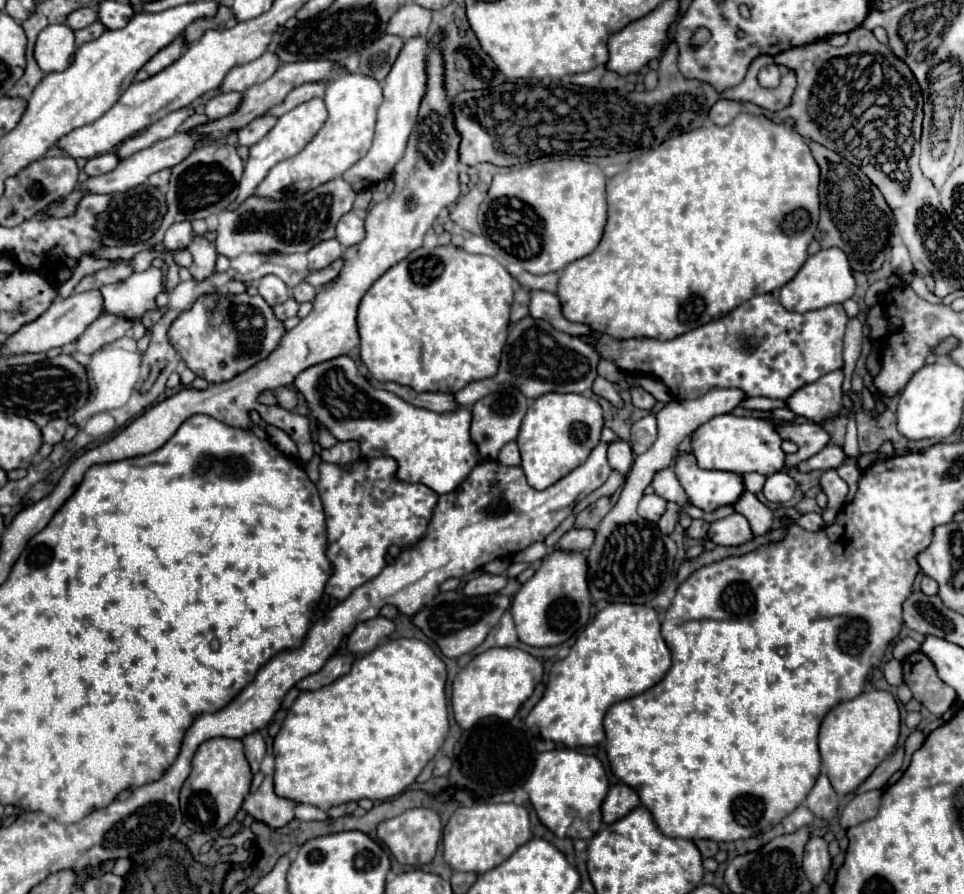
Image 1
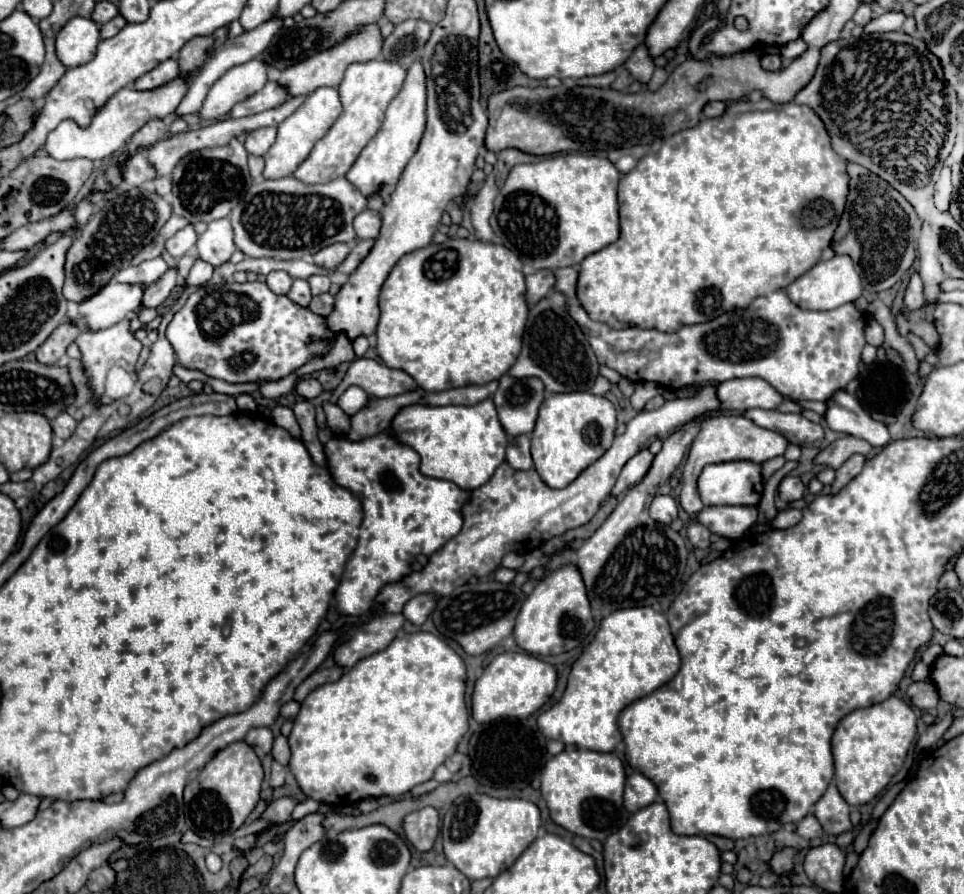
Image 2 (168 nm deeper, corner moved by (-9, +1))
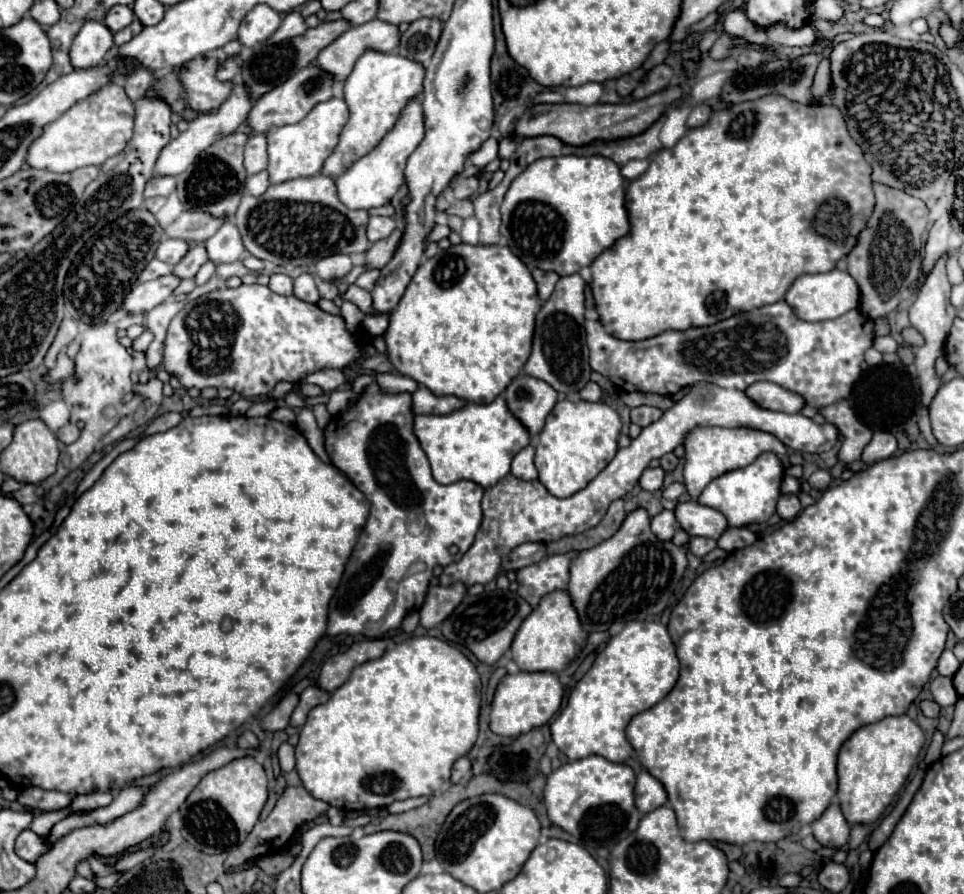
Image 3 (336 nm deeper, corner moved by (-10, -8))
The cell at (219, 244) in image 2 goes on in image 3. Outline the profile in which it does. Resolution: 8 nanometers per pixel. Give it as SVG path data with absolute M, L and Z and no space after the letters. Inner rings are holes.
M232 220L226 222L212 238L206 240L206 250L214 264L240 260L240 254L244 252L244 244L238 226Z

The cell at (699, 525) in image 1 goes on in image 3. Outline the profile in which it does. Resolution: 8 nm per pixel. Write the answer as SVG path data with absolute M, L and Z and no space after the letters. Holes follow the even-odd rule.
M692 538L688 548L694 556L706 556L710 550L716 548L716 540L712 540L712 538Z

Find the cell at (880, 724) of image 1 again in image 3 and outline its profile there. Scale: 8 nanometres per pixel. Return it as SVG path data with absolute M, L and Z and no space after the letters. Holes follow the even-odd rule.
M888 716L880 722L862 726L842 744L838 754L838 800L850 826L878 820L906 784L922 746L924 732L908 716Z

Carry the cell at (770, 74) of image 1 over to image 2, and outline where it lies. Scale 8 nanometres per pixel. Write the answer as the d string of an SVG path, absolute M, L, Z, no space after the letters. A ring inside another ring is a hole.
M763 55L763 59L761 59L761 65L763 65L763 69L765 71L771 71L771 73L775 73L775 71L779 71L781 69L781 57L779 55Z

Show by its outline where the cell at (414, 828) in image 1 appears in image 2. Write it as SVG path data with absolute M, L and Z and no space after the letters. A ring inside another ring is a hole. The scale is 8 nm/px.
M423 807L419 811L405 815L403 819L405 837L409 845L419 853L427 853L433 849L439 829L441 829L441 821L435 807Z

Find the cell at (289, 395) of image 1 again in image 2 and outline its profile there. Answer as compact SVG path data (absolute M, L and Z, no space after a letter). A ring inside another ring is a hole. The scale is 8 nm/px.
M301 379L297 385L295 385L295 393L301 397L301 399L315 399L319 393L321 393L321 385L319 381L315 379Z

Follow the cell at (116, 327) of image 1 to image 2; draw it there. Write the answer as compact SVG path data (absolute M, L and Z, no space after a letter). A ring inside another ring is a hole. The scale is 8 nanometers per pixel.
M169 269L169 271L165 273L165 277L161 277L161 281L157 281L157 285L151 285L149 289L145 289L143 301L141 301L141 305L139 305L139 311L141 311L143 307L147 309L147 307L157 307L157 305L161 305L175 287L177 287L177 271L175 271L175 269Z

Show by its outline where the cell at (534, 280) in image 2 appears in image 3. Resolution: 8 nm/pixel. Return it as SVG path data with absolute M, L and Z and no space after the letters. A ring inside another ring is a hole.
M538 268L532 270L532 276L534 276L536 284L538 284L538 296L540 296L540 300L546 302L550 298L550 294L552 294L552 290L554 290L554 286L556 286L556 282L558 282L560 276L554 274L554 272L538 270Z

